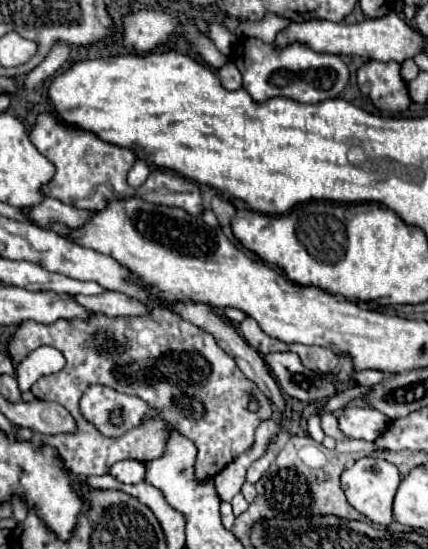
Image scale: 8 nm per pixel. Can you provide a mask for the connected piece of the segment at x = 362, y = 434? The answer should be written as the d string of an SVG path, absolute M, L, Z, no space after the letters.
M348 406L340 412L338 424L348 438L374 442L388 428L388 416L370 406Z

